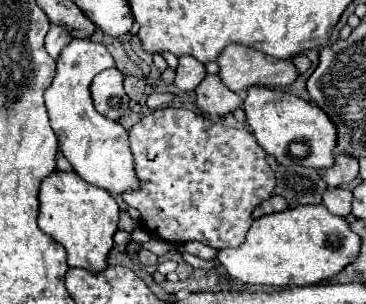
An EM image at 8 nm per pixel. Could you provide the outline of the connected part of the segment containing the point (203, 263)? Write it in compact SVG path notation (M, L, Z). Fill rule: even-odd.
M183 253L182 255L183 255L184 261L196 269L211 269L217 265L216 259L207 261L207 260L202 260L197 256L194 256L189 253Z

